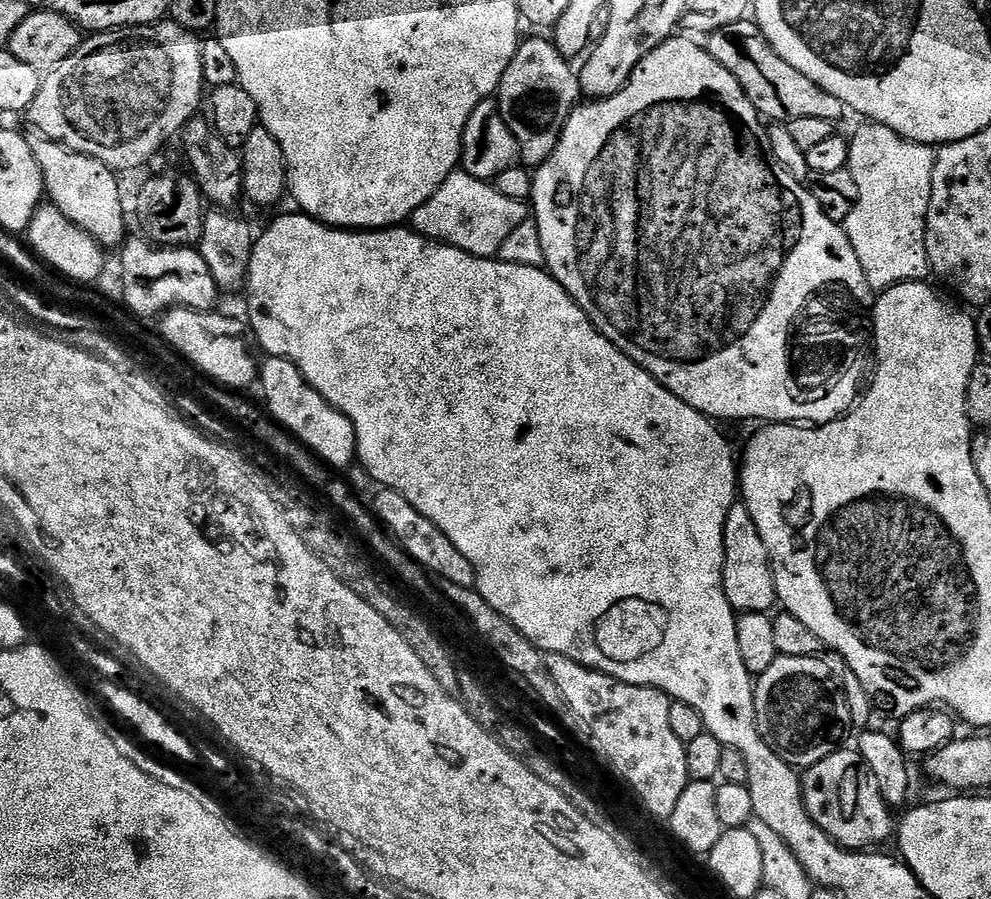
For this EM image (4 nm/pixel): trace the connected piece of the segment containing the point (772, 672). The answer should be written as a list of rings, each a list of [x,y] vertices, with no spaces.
[[[777,656],[775,662],[755,681],[756,725],[762,738],[787,764],[797,770],[813,768],[822,758],[834,754],[852,724],[852,715],[848,705],[848,693],[836,681],[832,668],[823,664],[823,659],[815,656]]]

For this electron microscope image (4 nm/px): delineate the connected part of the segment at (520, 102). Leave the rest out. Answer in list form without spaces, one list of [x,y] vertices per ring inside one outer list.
[[[543,35],[525,39],[516,49],[510,66],[506,66],[506,74],[502,74],[498,93],[502,118],[520,147],[519,159],[532,170],[554,154],[562,130],[582,96],[580,77],[577,69],[568,65],[571,64],[569,57],[562,55],[551,39],[544,37],[543,40],[540,36]]]

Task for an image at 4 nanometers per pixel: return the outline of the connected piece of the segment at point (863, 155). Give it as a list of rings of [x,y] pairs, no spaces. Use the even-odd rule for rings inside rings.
[[[864,122],[861,125],[856,133],[851,133],[848,141],[847,169],[850,174],[854,174],[854,182],[858,182],[858,202],[848,219],[843,221],[842,227],[850,238],[850,246],[854,246],[854,254],[858,254],[858,262],[862,262],[862,274],[866,274],[866,282],[870,282],[873,293],[879,294],[896,284],[923,281],[927,277],[924,275],[929,275],[930,265],[924,235],[936,148],[931,144],[906,140],[881,124]]]

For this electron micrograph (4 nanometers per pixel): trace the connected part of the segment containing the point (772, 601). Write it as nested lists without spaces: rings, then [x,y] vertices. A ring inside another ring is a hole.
[[[742,502],[732,505],[730,514],[726,514],[726,530],[724,531],[724,589],[732,611],[767,612],[777,607],[776,587],[772,577],[772,563],[766,550],[766,542],[762,542],[762,534],[758,534],[758,526],[754,526],[754,518],[750,518],[750,510]]]

